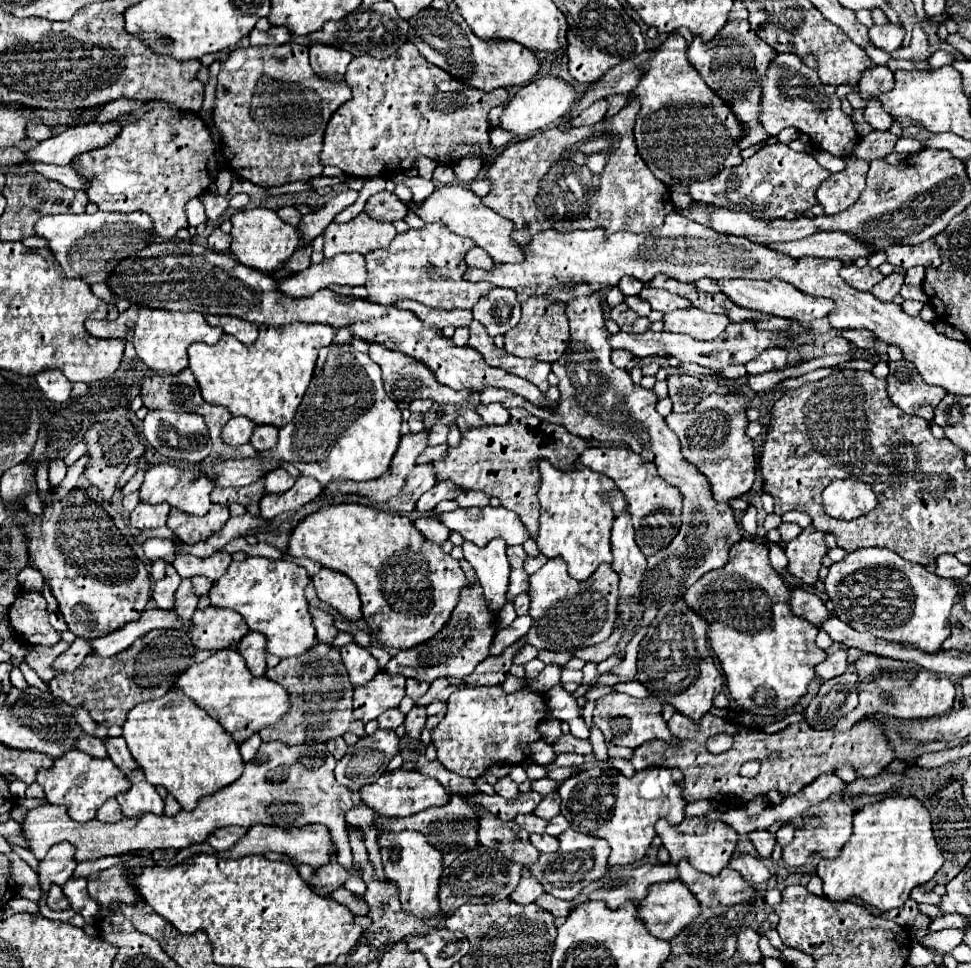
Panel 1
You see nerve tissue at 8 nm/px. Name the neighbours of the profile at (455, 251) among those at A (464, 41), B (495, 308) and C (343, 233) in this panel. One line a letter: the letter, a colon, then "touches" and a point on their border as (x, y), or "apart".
A: apart
B: touches (481, 296)
C: touches (384, 247)

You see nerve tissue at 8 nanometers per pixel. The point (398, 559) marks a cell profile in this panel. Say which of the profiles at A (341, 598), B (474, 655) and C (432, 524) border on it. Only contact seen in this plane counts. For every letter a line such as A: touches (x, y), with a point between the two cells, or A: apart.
A: touches (353, 583)
B: touches (443, 624)
C: touches (423, 535)

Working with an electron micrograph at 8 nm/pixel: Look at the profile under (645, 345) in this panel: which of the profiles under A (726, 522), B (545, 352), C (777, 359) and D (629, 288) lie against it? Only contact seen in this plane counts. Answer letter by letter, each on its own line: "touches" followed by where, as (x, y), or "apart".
A: touches (608, 343)
B: apart
C: touches (761, 353)
D: apart

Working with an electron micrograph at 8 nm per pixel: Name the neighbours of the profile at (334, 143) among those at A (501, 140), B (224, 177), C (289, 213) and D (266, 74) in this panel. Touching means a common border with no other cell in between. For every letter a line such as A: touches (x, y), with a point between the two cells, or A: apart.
A: touches (490, 140)
B: apart
C: apart
D: touches (329, 120)

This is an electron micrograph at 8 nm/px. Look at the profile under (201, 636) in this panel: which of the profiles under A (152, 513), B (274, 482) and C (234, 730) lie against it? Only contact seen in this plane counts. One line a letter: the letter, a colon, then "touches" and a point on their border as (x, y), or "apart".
A: apart
B: apart
C: touches (223, 648)

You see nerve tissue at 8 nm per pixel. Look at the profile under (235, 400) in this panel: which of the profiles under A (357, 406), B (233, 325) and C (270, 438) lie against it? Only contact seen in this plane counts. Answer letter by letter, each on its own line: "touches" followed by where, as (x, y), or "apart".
A: touches (307, 387)
B: touches (243, 342)
C: touches (269, 424)

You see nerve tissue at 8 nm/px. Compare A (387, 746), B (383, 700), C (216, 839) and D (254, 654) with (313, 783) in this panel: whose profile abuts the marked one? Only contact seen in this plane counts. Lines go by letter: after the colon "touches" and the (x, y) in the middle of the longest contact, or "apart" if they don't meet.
A: touches (339, 782)
B: apart
C: touches (224, 827)
D: apart

